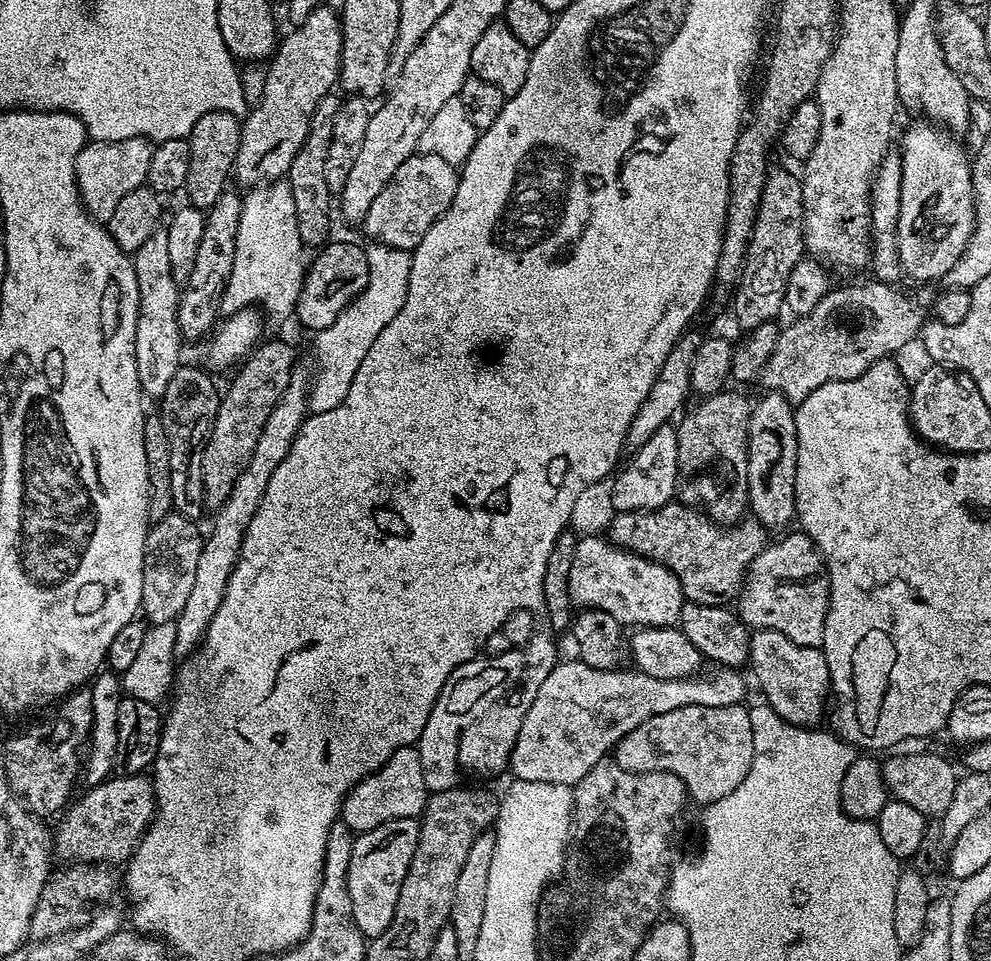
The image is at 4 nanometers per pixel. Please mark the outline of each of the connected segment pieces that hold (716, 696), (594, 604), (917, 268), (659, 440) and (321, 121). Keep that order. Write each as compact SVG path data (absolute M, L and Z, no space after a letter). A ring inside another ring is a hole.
M573 658L565 662L557 663L554 670L550 670L550 678L546 678L546 682L542 682L542 686L538 686L538 694L534 698L534 702L530 702L530 710L526 710L526 718L522 718L522 730L518 730L518 738L514 742L514 750L512 751L512 759L510 761L511 775L518 780L526 782L550 782L551 784L567 784L574 786L582 778L586 778L586 774L590 774L590 770L594 770L594 766L598 766L605 759L604 756L615 749L616 743L619 742L626 734L630 734L638 726L642 726L642 722L646 722L650 718L654 718L658 714L667 714L670 710L678 710L678 706L734 706L735 704L744 704L744 672L735 668L725 668L716 666L711 669L713 672L709 676L705 674L697 674L695 676L687 676L681 680L671 680L670 678L650 678L650 674L639 670L616 669L595 669L583 663L579 658Z
M600 534L581 535L577 539L569 574L569 598L577 609L606 611L623 626L632 624L636 628L670 628L679 625L682 606L686 603L682 586L669 568L645 556L625 552Z
M932 122L912 124L904 132L901 166L901 213L897 254L905 277L939 281L958 262L974 226L972 166L955 135Z
M671 423L664 424L662 430L650 434L649 440L642 442L642 446L635 449L631 455L632 461L628 465L625 463L611 481L615 511L653 512L656 508L673 503L681 481L675 427Z
M329 94L320 99L310 118L310 126L302 142L302 150L294 154L294 162L290 162L290 170L286 177L286 182L294 194L294 214L298 222L298 238L301 245L304 246L308 244L320 246L329 239L328 223L332 220L332 212L334 216L334 193L326 186L326 153L330 150L330 133L334 114L338 114L341 103L341 97L336 97L336 94Z

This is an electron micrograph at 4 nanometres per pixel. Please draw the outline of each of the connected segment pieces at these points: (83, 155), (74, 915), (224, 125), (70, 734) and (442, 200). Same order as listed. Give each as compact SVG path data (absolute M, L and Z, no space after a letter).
M143 136L118 142L97 140L85 143L74 162L74 174L76 189L80 191L80 202L93 220L108 221L110 214L114 214L114 209L118 207L118 202L122 202L130 190L138 190L147 185L152 149L153 145Z
M69 863L61 872L53 871L44 884L42 894L38 898L38 906L34 906L34 914L30 920L29 937L33 941L53 940L67 932L78 930L94 918L94 914L109 903L108 900L118 892L118 876L106 864L74 864Z
M207 112L198 118L198 122L194 122L194 130L186 137L190 146L190 166L182 189L183 195L188 195L187 203L191 207L201 210L212 208L221 193L229 187L230 173L238 154L241 123L241 117L229 112Z
M85 686L69 692L52 710L45 720L10 737L2 756L6 778L12 791L20 797L20 803L32 815L41 818L63 813L66 805L73 799L72 787L76 780L78 784L78 777L82 772L82 749L92 729L91 687Z
M417 154L406 158L398 170L394 170L394 178L382 186L378 198L366 210L366 218L362 229L369 236L369 241L385 244L391 248L411 250L422 242L426 230L454 202L454 194L460 177L457 165L446 162L434 154Z

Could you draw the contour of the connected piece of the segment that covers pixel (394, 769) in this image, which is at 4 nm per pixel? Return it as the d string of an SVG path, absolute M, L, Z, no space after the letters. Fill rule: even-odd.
M419 747L403 748L394 753L377 772L371 772L348 791L344 803L340 805L339 819L350 826L353 833L369 832L374 830L374 826L382 826L382 822L419 817L428 804L429 795L426 778L422 778Z

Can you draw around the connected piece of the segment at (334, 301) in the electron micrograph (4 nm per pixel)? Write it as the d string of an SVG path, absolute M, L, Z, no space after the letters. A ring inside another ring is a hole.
M328 242L319 249L320 252L307 265L302 282L302 290L298 294L298 302L294 313L295 319L300 319L300 324L304 328L309 328L312 334L326 330L326 326L332 325L334 318L346 310L346 306L356 299L368 281L368 253L356 244L332 244Z

